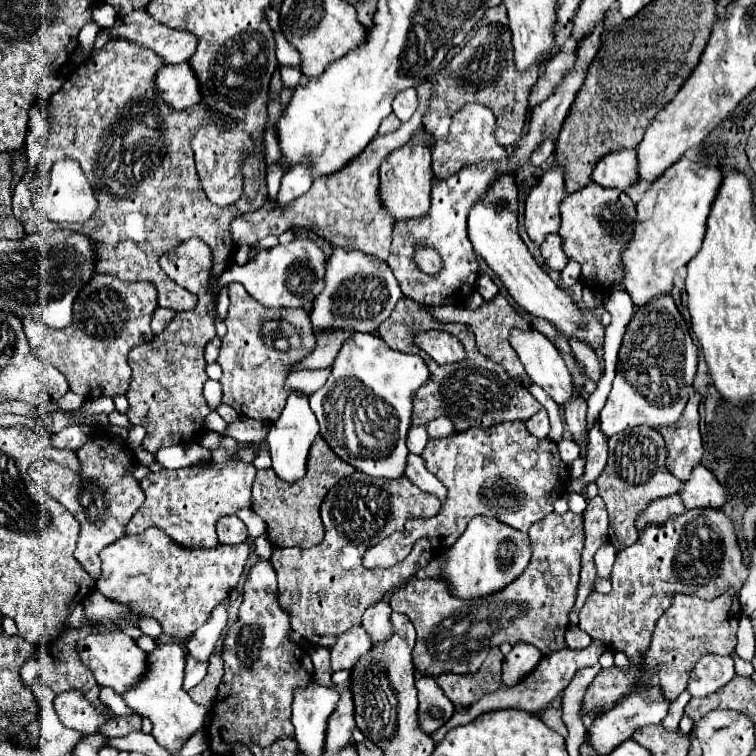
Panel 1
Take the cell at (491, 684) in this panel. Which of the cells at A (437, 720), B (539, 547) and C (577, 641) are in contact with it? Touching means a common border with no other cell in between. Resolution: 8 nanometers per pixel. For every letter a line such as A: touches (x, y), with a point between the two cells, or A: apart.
A: touches (443, 692)
B: touches (471, 672)
C: apart

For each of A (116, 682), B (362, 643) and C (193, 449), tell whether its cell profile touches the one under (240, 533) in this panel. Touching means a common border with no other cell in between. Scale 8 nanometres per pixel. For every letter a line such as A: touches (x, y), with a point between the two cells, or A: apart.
A: apart
B: apart
C: apart

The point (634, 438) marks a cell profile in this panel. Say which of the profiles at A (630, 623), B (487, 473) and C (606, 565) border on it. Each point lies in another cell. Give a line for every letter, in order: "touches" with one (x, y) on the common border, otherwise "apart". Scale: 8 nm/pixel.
A: touches (631, 544)
B: apart
C: touches (612, 546)

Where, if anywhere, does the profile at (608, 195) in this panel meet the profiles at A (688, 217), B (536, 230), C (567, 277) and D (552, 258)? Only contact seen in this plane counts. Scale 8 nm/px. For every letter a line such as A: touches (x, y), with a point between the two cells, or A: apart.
A: touches (626, 245)
B: touches (560, 213)
C: touches (578, 264)
D: touches (561, 245)

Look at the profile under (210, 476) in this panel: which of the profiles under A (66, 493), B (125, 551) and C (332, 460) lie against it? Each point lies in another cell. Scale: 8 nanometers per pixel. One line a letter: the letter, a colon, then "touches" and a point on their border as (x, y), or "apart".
A: touches (139, 508)
B: touches (172, 538)
C: touches (252, 488)

